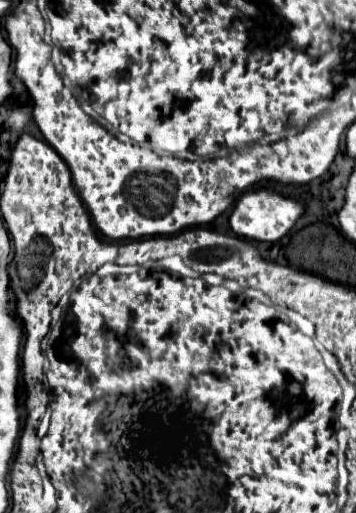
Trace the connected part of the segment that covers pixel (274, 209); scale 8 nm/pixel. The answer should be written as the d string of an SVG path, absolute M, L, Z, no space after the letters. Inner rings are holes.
M257 188L257 190L245 192L237 200L237 204L231 212L229 224L231 224L233 232L241 238L255 240L255 242L277 242L295 226L295 222L301 218L303 212L305 212L305 206L301 202L297 202L295 198L283 196L271 188Z

